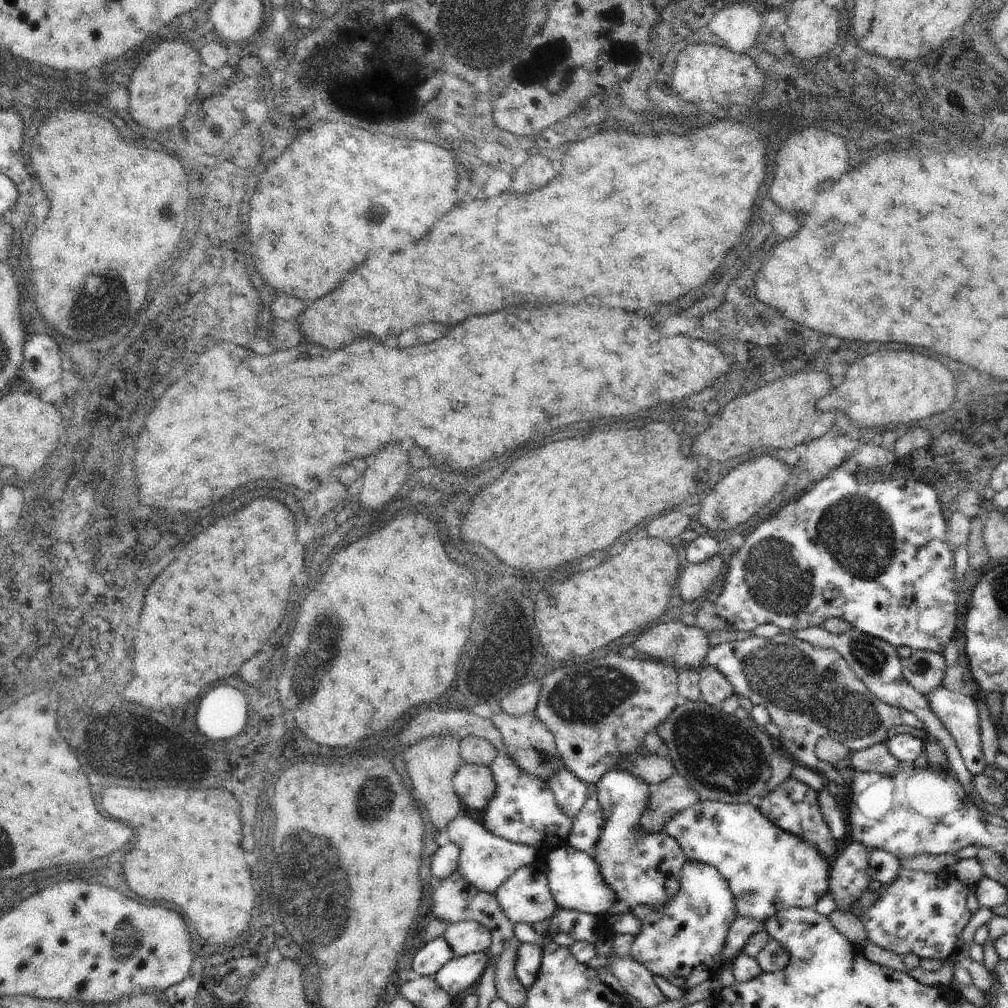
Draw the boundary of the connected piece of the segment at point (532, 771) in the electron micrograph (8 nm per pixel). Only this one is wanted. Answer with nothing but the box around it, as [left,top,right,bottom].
[491,712,567,786]

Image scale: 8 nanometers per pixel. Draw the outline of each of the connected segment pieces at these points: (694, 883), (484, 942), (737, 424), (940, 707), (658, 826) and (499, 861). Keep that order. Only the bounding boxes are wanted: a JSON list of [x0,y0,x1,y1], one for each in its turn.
[[631,860,737,992],[443,920,493,958],[689,372,839,464],[925,686,987,776],[637,774,699,834],[443,814,537,894]]

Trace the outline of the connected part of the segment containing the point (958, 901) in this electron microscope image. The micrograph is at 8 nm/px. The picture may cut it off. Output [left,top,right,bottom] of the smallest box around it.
[859,868,973,962]

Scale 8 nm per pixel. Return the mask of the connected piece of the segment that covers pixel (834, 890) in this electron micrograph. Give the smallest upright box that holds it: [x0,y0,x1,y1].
[829,842,869,912]

